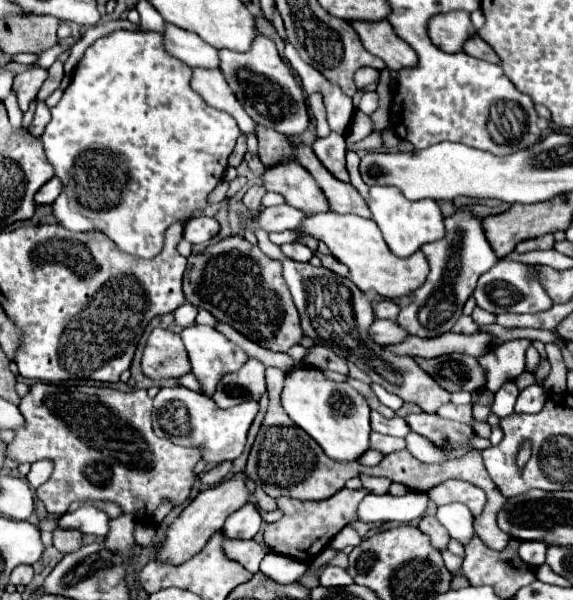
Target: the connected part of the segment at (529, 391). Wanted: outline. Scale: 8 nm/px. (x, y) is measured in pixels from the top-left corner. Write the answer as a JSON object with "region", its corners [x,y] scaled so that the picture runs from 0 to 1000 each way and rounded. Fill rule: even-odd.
{"region":[[[942,642],[918,645],[904,658],[904,668],[901,668],[897,685],[901,688],[942,688],[946,678],[949,678],[949,672],[953,672],[953,665],[956,665],[956,655]]]}

